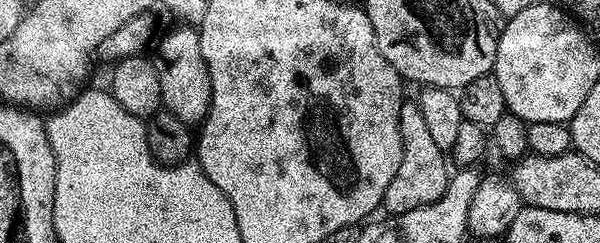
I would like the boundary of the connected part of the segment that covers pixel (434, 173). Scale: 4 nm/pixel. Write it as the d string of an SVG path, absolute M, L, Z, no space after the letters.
M405 101L401 105L398 132L404 141L402 164L398 164L398 172L394 172L394 180L390 180L390 188L386 188L382 203L383 209L388 209L387 213L392 216L434 204L446 192L450 177L450 162L446 152L438 148L438 143L430 136L426 119L415 101Z

